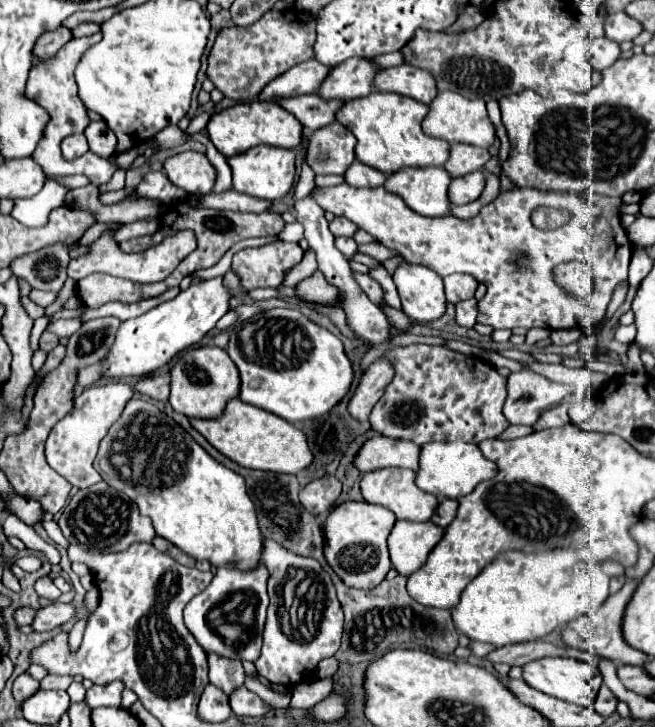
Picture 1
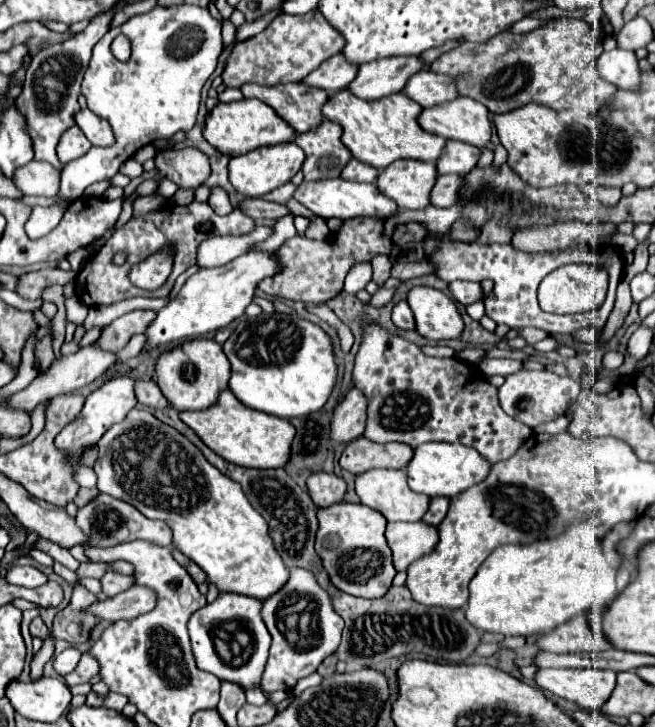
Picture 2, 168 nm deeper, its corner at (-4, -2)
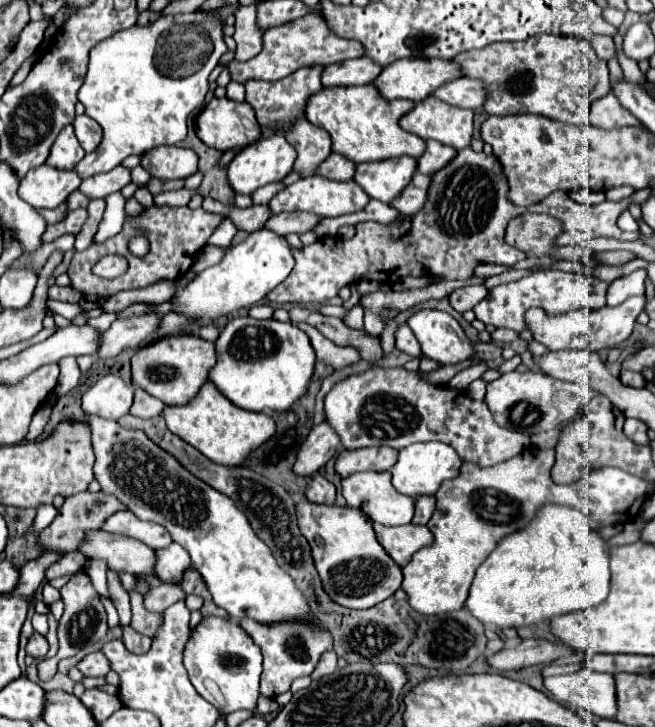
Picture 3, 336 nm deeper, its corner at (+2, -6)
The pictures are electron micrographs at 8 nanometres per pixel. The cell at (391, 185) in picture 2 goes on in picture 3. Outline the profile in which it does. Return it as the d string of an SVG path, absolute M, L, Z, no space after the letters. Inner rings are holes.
M409 156L389 158L383 162L359 164L355 172L355 182L375 200L393 202L411 182L417 172L417 160Z

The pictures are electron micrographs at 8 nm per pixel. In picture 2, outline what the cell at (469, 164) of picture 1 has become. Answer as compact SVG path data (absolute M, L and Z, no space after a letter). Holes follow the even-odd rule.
M449 140L445 144L443 154L437 160L437 172L439 174L465 174L465 170L473 168L479 160L481 150L477 146Z

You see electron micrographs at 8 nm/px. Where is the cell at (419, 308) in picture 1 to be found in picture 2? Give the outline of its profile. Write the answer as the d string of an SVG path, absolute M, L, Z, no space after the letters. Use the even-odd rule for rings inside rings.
M417 286L407 298L413 314L417 332L427 340L449 340L459 338L465 324L455 302L443 292L427 286Z

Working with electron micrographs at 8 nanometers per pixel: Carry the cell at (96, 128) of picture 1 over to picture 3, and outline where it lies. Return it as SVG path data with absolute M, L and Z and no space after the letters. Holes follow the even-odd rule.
M77 116L75 122L73 122L73 128L75 128L75 134L77 134L77 140L79 144L83 146L85 152L91 152L99 146L101 142L101 126L89 118L89 116Z

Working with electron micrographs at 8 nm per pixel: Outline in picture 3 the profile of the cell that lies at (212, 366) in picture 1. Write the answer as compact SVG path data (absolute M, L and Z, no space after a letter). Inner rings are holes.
M167 336L145 348L131 358L133 384L141 386L147 394L159 398L167 406L187 404L205 382L209 382L211 366L215 366L215 344L199 336Z

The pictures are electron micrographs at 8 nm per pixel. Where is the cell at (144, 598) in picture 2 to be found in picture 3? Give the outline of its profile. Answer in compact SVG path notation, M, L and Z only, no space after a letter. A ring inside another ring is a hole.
M157 586L151 588L145 596L143 596L143 604L149 612L163 612L167 606L171 606L173 602L185 598L185 592L181 586Z

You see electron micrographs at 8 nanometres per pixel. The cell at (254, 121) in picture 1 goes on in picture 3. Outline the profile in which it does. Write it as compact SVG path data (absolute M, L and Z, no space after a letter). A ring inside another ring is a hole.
M213 98L201 114L197 116L197 136L209 146L219 152L227 150L241 150L261 138L261 126L255 122L255 112L247 102L235 102L229 98Z

